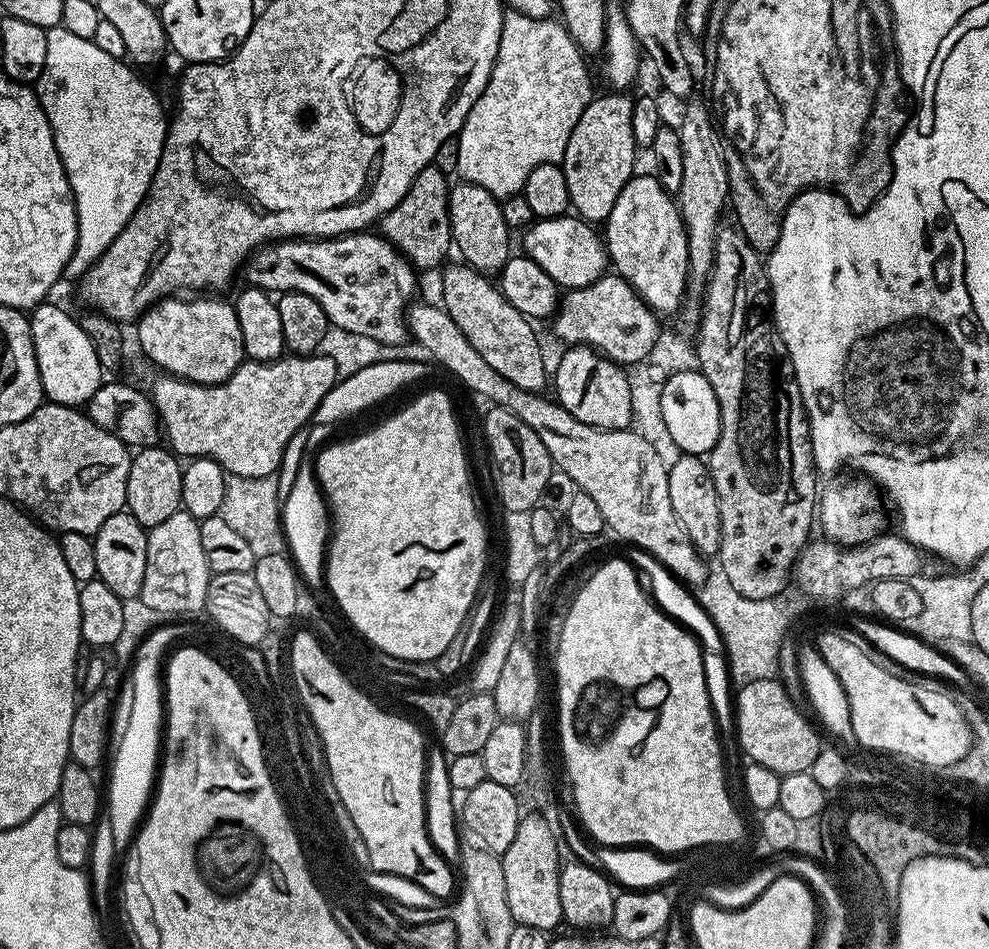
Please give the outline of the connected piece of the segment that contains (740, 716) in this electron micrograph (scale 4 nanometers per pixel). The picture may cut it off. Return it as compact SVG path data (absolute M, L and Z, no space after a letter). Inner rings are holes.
M775 678L756 679L743 685L737 696L734 696L734 729L740 739L740 748L748 755L747 759L758 766L766 766L766 770L774 770L780 777L810 772L814 766L822 741L818 733L812 729L812 724L796 709L794 701L788 697L788 692Z

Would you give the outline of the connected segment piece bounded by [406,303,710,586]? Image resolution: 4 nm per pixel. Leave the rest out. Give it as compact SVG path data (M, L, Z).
M413 303L406 313L406 319L411 339L413 341L416 339L442 367L449 368L470 391L485 396L493 405L512 411L538 434L543 445L549 450L555 467L560 472L564 471L581 491L590 494L594 502L601 508L603 520L610 532L612 530L624 541L632 543L630 545L633 547L650 554L679 581L687 585L692 584L690 586L699 586L705 583L710 568L706 566L707 561L697 552L690 542L689 536L682 530L677 515L674 514L674 508L670 501L667 463L662 460L657 448L646 437L632 432L633 430L628 428L592 428L586 423L578 422L574 418L574 414L567 412L555 399L547 400L547 395L527 392L514 386L514 382L506 382L506 378L502 378L502 374L498 374L498 370L494 370L494 366L488 365L486 358L482 358L482 354L478 354L478 350L474 350L474 346L470 346L470 342L466 342L466 334L462 334L462 330L458 330L458 326L454 326L454 318L450 318L450 314L445 312L439 303Z

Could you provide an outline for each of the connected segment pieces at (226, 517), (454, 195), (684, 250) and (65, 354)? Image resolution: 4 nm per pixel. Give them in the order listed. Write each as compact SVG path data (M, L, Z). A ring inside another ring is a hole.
M279 475L262 478L228 476L224 486L224 497L218 515L248 543L256 557L286 552L280 479Z
M461 180L449 187L448 202L452 244L455 251L460 252L459 257L482 273L499 273L512 255L510 249L512 230L505 220L503 205L482 186Z
M633 175L626 186L622 186L622 194L618 194L618 202L614 202L614 210L610 210L603 228L602 239L615 275L621 276L661 317L679 313L688 291L688 233L684 231L684 220L673 193L667 192L655 175Z
M52 303L37 304L30 312L34 354L44 394L53 404L65 404L67 408L84 406L102 383L102 369L98 356L79 319Z

